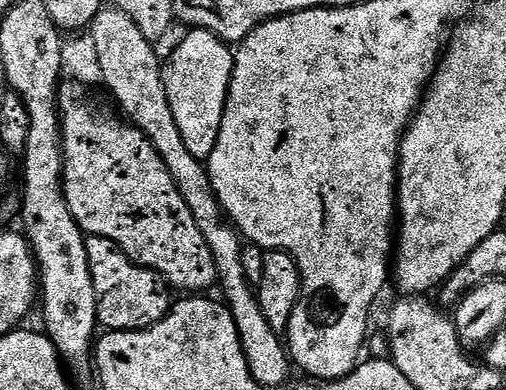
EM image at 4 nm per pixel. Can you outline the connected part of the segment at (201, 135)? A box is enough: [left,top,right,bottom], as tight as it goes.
[161,28,233,162]

